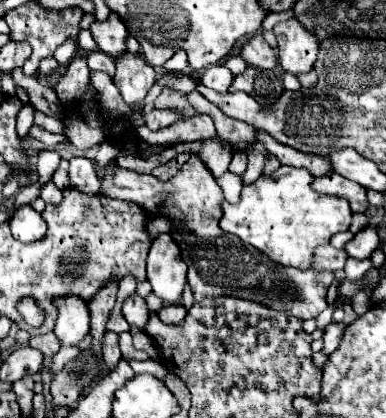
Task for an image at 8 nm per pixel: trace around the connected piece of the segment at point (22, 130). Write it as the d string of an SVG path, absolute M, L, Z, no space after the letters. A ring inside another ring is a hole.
M24 106L24 108L20 110L20 114L18 114L16 134L18 134L20 138L26 138L26 136L28 136L28 130L30 130L30 126L32 126L32 122L34 122L34 108L32 108L32 106Z

